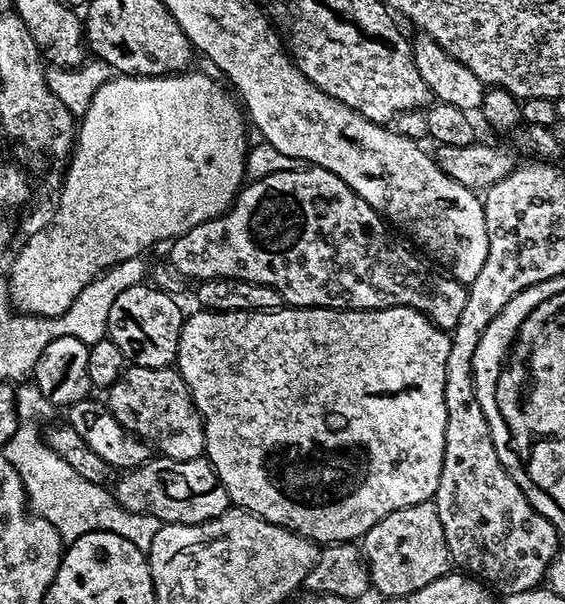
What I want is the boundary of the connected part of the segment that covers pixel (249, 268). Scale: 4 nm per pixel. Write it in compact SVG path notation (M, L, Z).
M301 166L297 169L269 173L266 177L250 179L237 193L237 199L233 201L233 206L226 210L222 216L199 222L199 226L191 226L191 230L187 230L187 234L176 237L168 245L168 248L170 248L167 263L186 281L200 282L211 278L235 278L243 282L271 286L279 292L286 305L291 308L340 308L342 310L414 308L416 312L423 313L436 328L451 330L457 325L459 314L463 312L463 306L467 304L466 285L460 284L458 280L453 279L444 271L430 266L416 251L413 251L413 253L408 252L405 248L396 248L393 245L392 238L389 237L388 231L390 232L390 229L387 227L381 213L376 212L367 202L363 202L363 198L359 198L359 194L355 194L355 190L351 190L351 186L347 186L347 182L343 182L343 178L339 178L322 168Z

